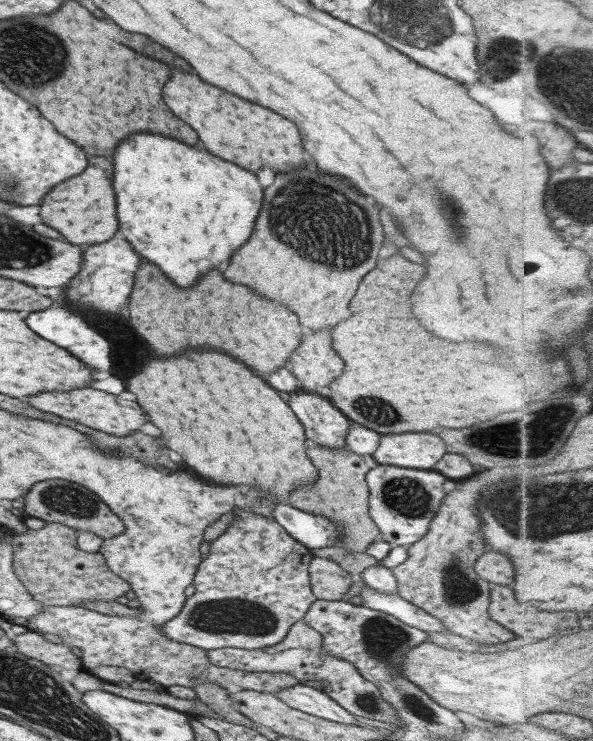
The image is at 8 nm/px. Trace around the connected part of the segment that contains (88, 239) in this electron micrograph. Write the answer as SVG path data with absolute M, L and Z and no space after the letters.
M90 158L88 168L60 186L56 186L48 196L42 198L40 214L44 224L58 230L70 244L100 244L114 236L118 230L116 222L116 194L112 188L114 166L104 158Z

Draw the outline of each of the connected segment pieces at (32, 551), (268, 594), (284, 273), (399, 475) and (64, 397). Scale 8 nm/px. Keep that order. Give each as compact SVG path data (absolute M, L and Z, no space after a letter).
M46 523L41 529L30 529L12 537L14 573L26 591L42 605L80 607L82 603L97 601L110 604L131 590L130 584L110 570L101 552L89 553L77 547L77 533L76 529L60 523Z
M232 510L236 518L232 526L212 542L208 556L198 566L194 576L196 592L186 600L183 609L162 626L162 633L170 640L190 644L204 650L219 648L264 649L282 642L291 627L308 612L317 599L311 590L309 563L313 552L292 538L273 518L264 518L254 512Z
M312 166L294 172L278 174L274 184L264 190L264 206L256 220L252 238L230 260L224 276L228 282L240 282L258 294L286 304L297 314L305 331L324 330L350 318L348 302L354 296L360 280L376 266L376 256L382 246L380 208L372 196L352 192L348 196L344 178L312 172Z
M377 464L366 473L369 488L369 513L379 528L380 540L393 547L407 547L418 542L427 532L445 497L442 484L446 482L438 471L403 469L399 466Z
M80 388L80 390L70 390L70 392L44 392L44 394L34 394L32 398L25 400L30 406L57 414L60 418L73 420L78 424L89 426L94 430L113 434L114 436L128 436L131 432L138 431L142 426L142 416L140 414L140 406L136 402L118 398L118 395L96 390L95 388Z

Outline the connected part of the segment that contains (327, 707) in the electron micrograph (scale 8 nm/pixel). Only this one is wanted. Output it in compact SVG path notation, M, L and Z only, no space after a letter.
M304 683L278 690L276 696L284 704L318 718L344 724L358 723L355 715L336 704L328 694Z

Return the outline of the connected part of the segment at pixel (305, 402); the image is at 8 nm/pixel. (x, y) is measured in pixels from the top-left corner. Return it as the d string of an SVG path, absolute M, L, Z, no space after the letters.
M303 390L289 395L290 408L300 418L308 442L332 449L345 448L350 422L340 410L334 408L329 398Z

